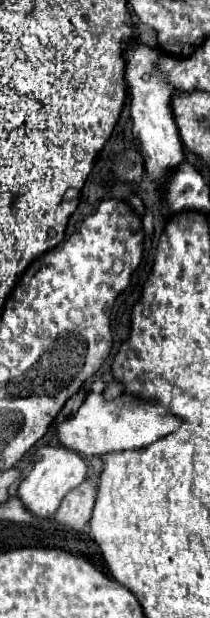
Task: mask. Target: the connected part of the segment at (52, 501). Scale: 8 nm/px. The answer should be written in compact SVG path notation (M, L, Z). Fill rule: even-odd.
M40 446L32 454L32 462L34 462L34 466L32 466L30 474L18 486L18 498L30 514L34 514L38 518L48 518L58 510L62 498L70 490L74 490L78 484L84 482L88 468L78 454L74 454L70 450L62 450L60 446Z

